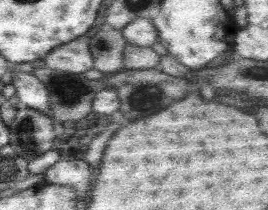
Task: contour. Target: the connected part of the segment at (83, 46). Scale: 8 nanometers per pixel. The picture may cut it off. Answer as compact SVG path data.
M79 36L68 44L51 50L44 58L46 67L57 69L59 72L82 74L93 68L93 56L90 50L90 37Z

